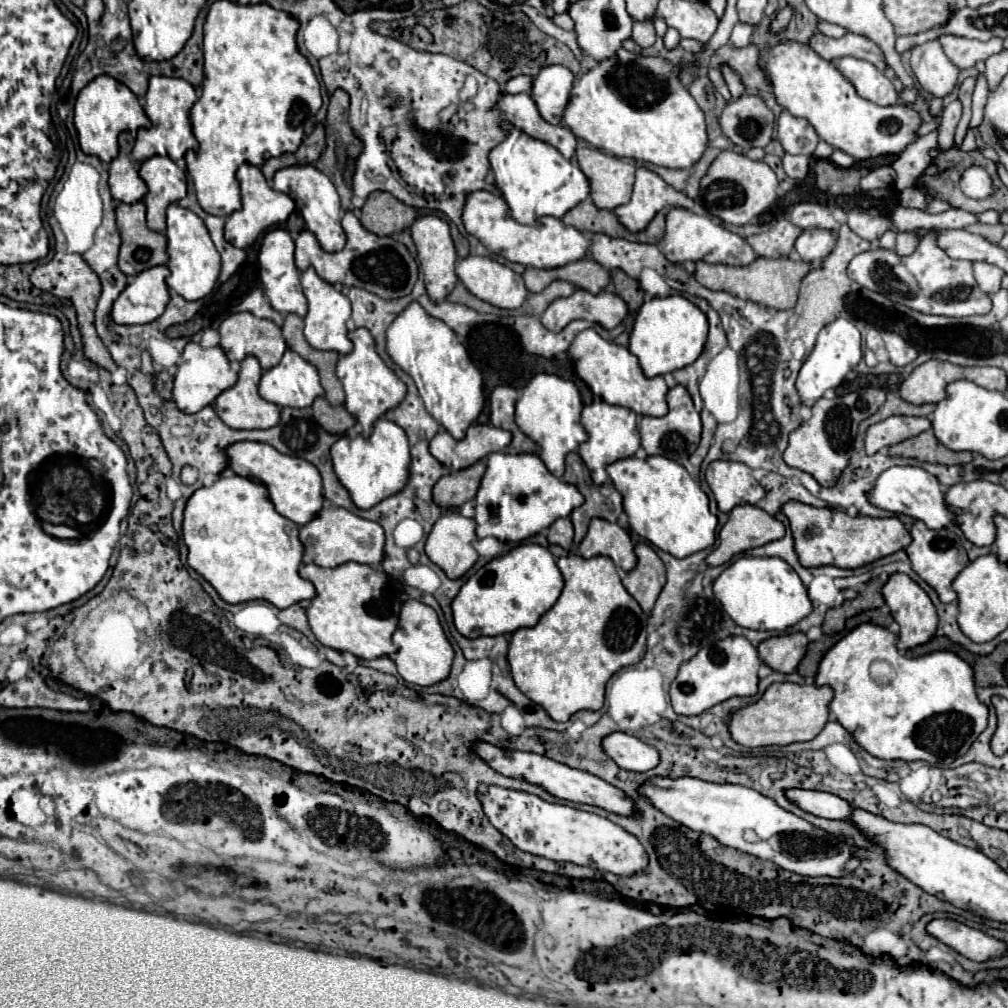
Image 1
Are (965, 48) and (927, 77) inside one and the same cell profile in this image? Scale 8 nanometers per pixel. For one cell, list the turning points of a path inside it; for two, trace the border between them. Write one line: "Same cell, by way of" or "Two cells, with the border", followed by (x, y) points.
Two cells, with the border (939, 39), (940, 43), (942, 44), (942, 47), (944, 48), (944, 51), (946, 52), (946, 55), (952, 60), (952, 63), (955, 63), (961, 70)

